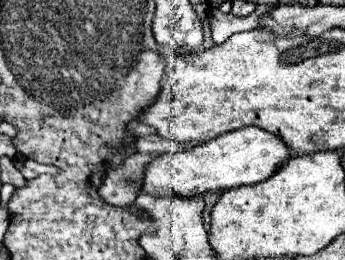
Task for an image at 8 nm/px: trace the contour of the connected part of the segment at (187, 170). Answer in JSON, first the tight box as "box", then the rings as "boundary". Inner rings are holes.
{"box":[142,126,292,196],"boundary":[[[244,126],[228,134],[220,134],[218,138],[196,148],[176,154],[164,154],[158,160],[150,162],[146,166],[142,190],[156,196],[172,192],[178,196],[198,196],[204,192],[218,192],[244,184],[258,184],[268,180],[288,158],[292,158],[292,150],[276,134],[260,130],[256,126]]]}

